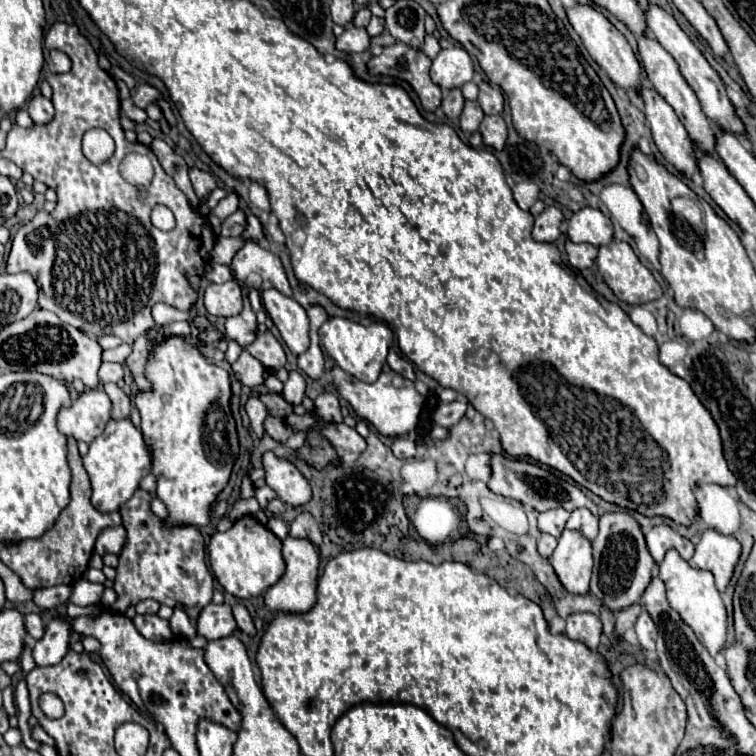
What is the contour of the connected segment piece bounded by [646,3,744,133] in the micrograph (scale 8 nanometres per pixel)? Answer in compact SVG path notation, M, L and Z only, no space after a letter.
M648 3L648 9L646 9L646 27L648 27L648 33L676 59L682 77L686 79L686 83L696 93L696 97L698 97L698 101L700 101L702 111L706 113L706 117L710 121L714 121L720 129L726 129L726 131L732 131L732 133L744 133L744 125L734 115L734 107L732 107L732 103L730 103L730 99L728 99L728 95L724 91L722 79L710 67L710 63L706 61L706 57L700 53L700 49L690 41L690 37L680 29L680 25L676 23L676 19L670 13L666 13L660 5Z

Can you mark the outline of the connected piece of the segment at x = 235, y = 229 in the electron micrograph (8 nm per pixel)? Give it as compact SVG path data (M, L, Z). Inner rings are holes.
M240 207L234 215L230 215L222 221L220 235L240 235L244 229L244 221L246 221L246 211L244 211L244 207Z

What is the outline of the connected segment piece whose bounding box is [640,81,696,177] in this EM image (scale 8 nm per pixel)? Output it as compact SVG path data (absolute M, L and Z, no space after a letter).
M646 81L640 87L640 99L644 103L644 117L650 123L654 143L664 155L664 159L672 163L678 171L690 177L696 175L696 165L692 159L692 143L674 109Z

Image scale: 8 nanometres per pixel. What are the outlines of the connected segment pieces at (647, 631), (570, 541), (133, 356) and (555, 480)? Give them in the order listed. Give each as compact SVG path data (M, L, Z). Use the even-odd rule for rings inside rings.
M640 613L638 615L638 621L636 621L636 635L638 635L638 641L640 641L640 647L644 651L654 651L656 649L656 627L652 623L652 619L648 617L648 613Z
M564 529L562 537L558 539L558 547L550 557L550 563L554 563L554 571L568 593L588 593L592 575L592 547L584 535Z
M138 337L138 339L132 343L132 353L130 353L130 357L126 359L126 363L128 363L128 369L132 371L132 377L134 377L134 381L136 381L136 385L138 385L140 389L148 389L148 381L144 381L144 377L142 377L146 357L148 357L146 337Z
M492 455L490 459L492 459L492 479L488 481L488 487L494 493L516 499L524 505L534 507L536 511L550 511L550 509L556 509L556 507L564 507L566 511L574 511L578 507L588 507L594 515L598 515L598 509L592 503L592 499L588 499L580 491L580 487L576 487L574 483L568 483L566 479L556 477L550 471L546 471L538 465L532 465L524 459L508 459L504 455Z

